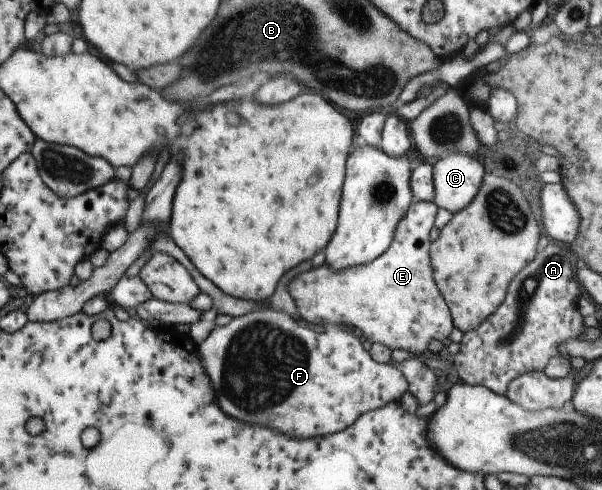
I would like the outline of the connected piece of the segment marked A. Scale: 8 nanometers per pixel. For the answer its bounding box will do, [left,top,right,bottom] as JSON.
[451,242,583,395]

